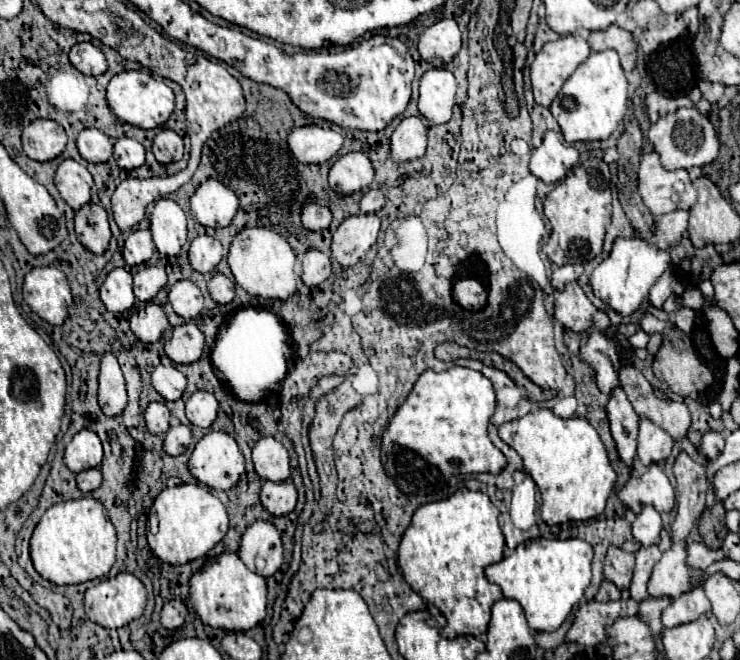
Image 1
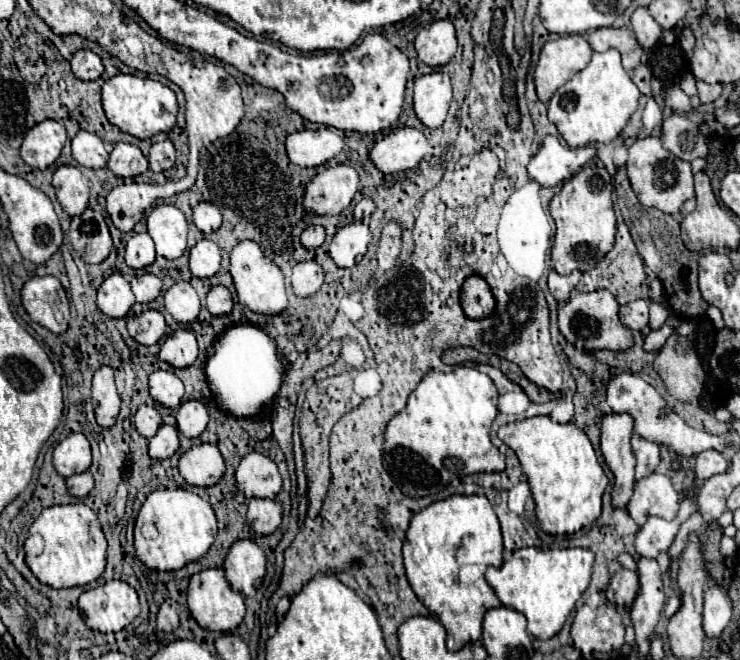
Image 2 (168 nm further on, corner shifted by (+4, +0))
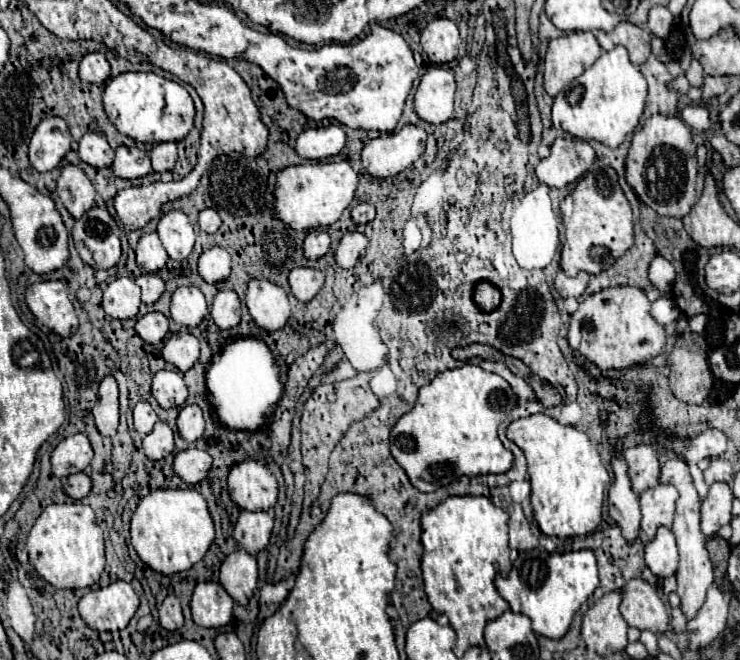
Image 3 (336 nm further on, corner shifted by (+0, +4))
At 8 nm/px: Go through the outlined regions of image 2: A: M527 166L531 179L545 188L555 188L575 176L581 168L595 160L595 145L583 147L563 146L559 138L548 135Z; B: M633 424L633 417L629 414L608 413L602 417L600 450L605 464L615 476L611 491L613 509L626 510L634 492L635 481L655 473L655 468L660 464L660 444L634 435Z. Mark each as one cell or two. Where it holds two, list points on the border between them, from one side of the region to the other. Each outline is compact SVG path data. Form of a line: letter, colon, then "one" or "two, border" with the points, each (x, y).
A: one
B: two, border (633, 434), (630, 438), (630, 448), (635, 459), (633, 476), (636, 479)

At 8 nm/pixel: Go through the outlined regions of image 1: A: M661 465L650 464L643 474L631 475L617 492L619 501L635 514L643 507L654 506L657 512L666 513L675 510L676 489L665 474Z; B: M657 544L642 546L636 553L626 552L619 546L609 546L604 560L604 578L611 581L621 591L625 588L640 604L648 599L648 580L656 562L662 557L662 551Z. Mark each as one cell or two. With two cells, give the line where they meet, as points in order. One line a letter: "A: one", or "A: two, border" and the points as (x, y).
A: one
B: two, border (634, 553), (635, 562), (628, 589)

